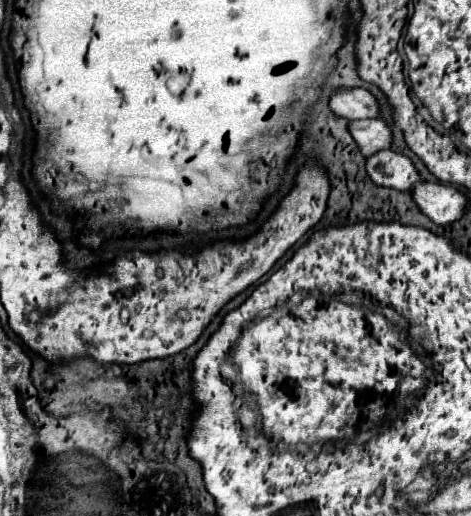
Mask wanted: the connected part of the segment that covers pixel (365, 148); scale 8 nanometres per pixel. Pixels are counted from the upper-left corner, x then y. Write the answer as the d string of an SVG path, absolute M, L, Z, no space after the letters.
M376 118L376 120L352 120L350 122L350 134L358 142L360 152L370 158L380 150L388 150L392 146L392 130L390 126Z

